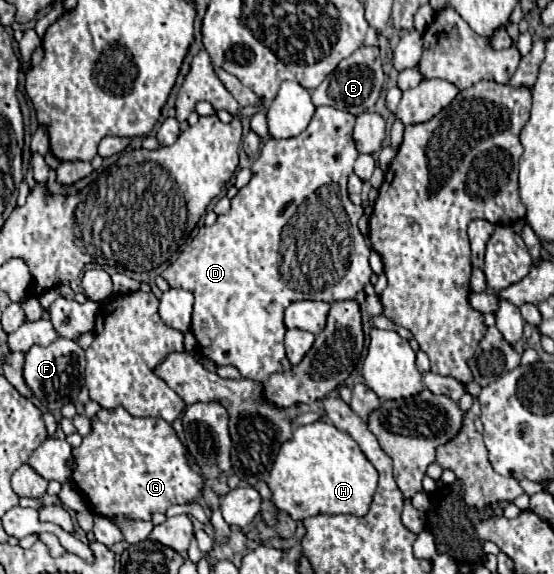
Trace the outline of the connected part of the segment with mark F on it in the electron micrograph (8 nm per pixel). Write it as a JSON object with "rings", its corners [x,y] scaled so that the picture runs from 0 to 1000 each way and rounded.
{"rings":[[[103,589],[88,603],[60,603],[45,617],[42,659],[52,679],[60,683],[60,690],[85,714],[96,718],[125,700],[135,704],[146,672],[153,669],[153,613],[135,592],[121,592],[121,589]]]}

